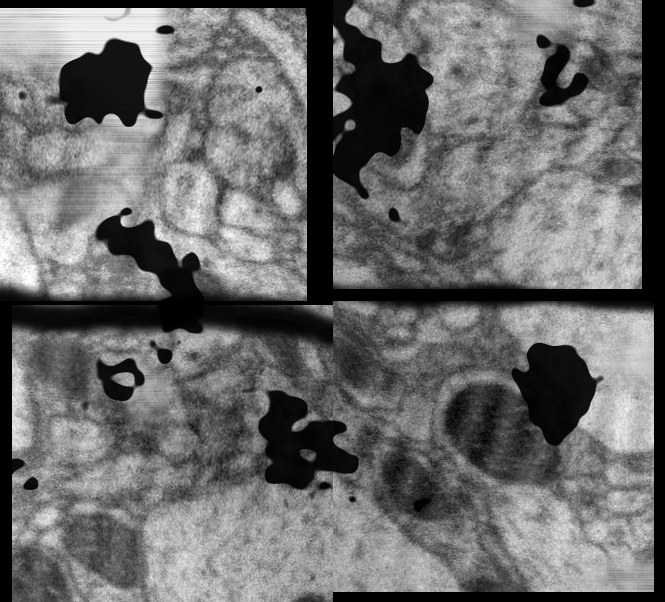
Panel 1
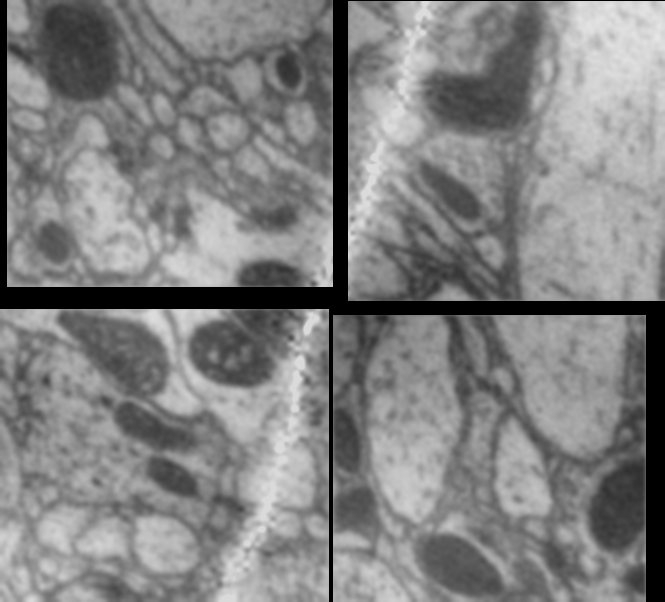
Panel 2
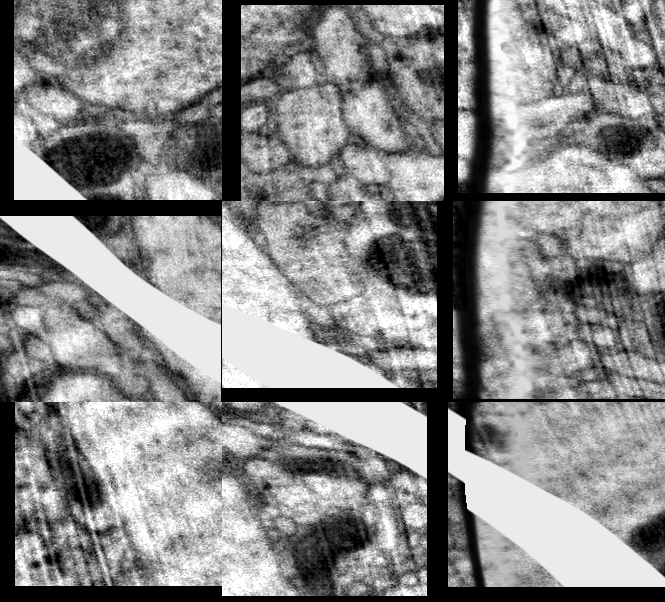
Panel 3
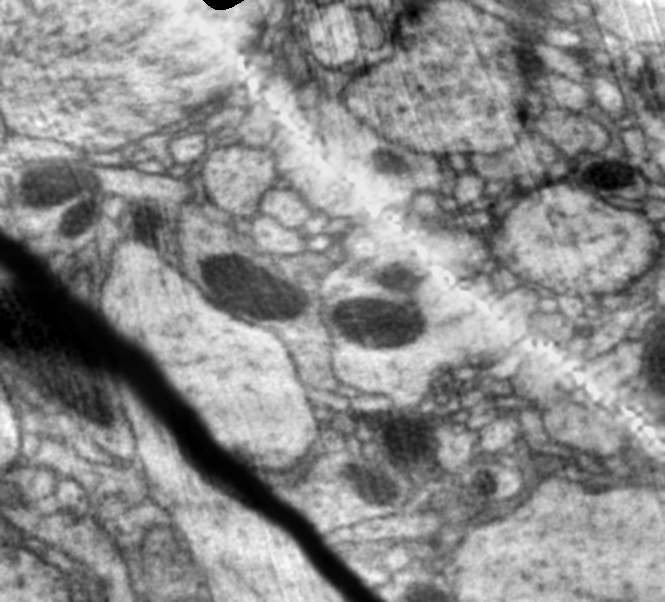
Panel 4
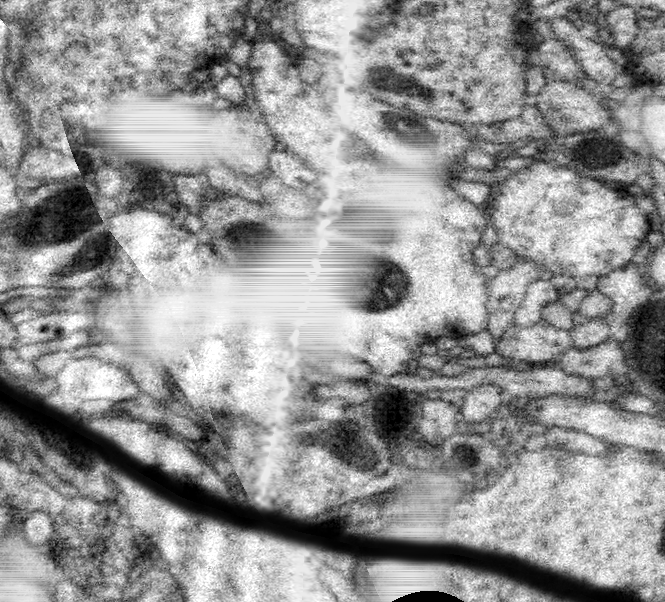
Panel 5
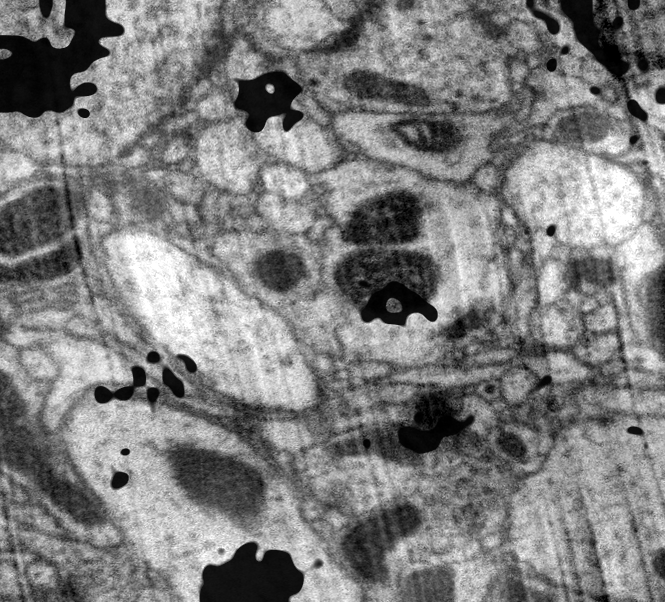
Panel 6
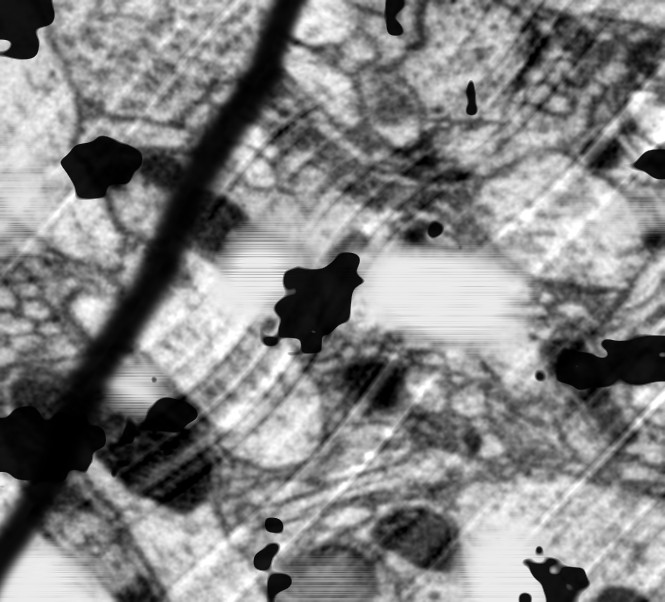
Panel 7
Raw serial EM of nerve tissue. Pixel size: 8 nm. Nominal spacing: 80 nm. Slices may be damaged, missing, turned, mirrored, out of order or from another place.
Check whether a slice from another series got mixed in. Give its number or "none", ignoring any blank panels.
none

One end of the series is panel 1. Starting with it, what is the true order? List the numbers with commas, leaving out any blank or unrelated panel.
1, 7, 4, 5, 6, 3, 2

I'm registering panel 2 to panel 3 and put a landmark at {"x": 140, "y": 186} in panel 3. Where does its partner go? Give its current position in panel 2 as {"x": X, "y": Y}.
{"x": 428, "y": 515}

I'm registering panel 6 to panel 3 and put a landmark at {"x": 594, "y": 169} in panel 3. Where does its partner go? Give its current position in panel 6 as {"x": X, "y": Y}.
{"x": 565, "y": 159}

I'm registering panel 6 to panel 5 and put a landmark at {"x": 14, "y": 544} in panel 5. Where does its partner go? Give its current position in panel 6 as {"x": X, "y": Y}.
{"x": 19, "y": 584}

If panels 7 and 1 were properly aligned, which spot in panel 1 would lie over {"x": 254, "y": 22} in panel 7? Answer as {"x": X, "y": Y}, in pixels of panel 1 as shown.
{"x": 202, "y": 15}

